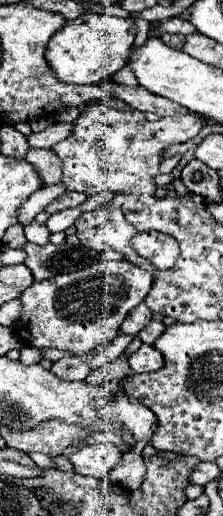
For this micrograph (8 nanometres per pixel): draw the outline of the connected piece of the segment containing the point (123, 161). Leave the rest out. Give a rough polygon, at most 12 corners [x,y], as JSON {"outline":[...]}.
{"outline":[[81,111],[53,151],[63,185],[153,197],[163,151],[193,115]]}

